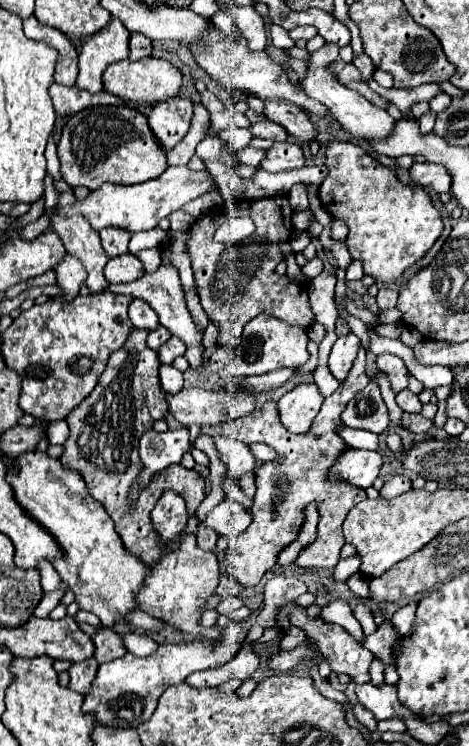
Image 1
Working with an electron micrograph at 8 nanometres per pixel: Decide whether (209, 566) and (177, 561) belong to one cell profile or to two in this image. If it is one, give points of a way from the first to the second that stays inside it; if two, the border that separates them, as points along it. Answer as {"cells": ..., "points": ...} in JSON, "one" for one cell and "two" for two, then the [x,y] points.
{"cells":"one","points":[[191,569]]}

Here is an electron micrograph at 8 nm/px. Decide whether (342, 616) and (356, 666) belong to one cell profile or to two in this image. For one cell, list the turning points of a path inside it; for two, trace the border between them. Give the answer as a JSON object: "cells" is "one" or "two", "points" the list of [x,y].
{"cells":"two","points":[[322,616],[325,622],[330,622],[331,624],[338,624],[339,626],[342,626],[351,636],[353,636],[353,638],[359,644],[362,645]]}

